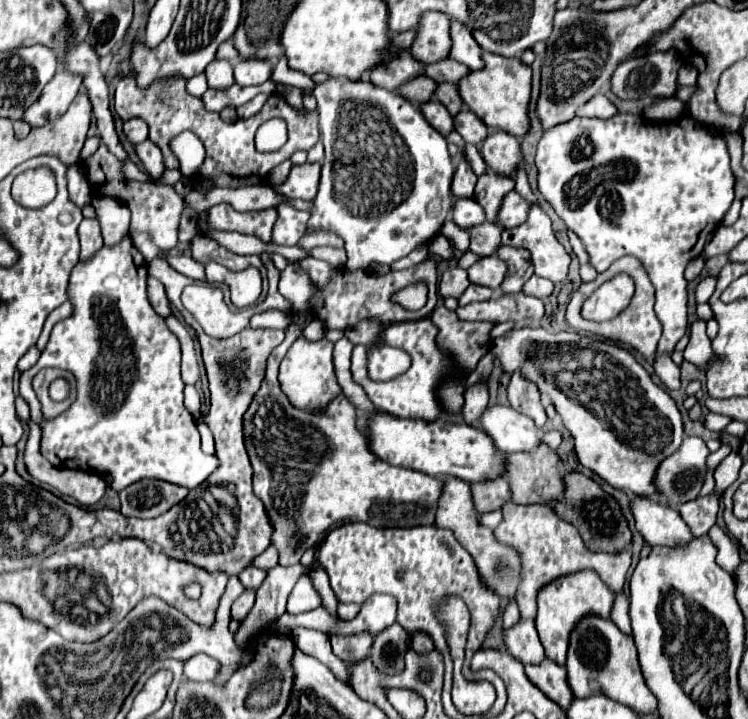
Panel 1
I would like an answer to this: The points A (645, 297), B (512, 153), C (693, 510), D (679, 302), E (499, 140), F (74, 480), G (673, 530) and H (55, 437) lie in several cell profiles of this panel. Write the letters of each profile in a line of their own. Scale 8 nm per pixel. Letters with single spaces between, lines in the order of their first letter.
A
B E
C
D
F
G
H

